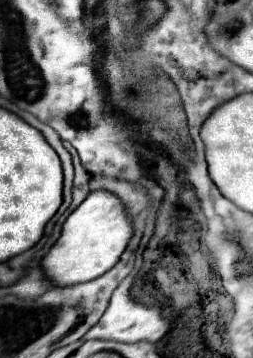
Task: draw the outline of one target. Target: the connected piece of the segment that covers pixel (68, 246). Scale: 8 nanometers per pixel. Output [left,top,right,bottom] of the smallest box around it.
[42,189,134,283]

